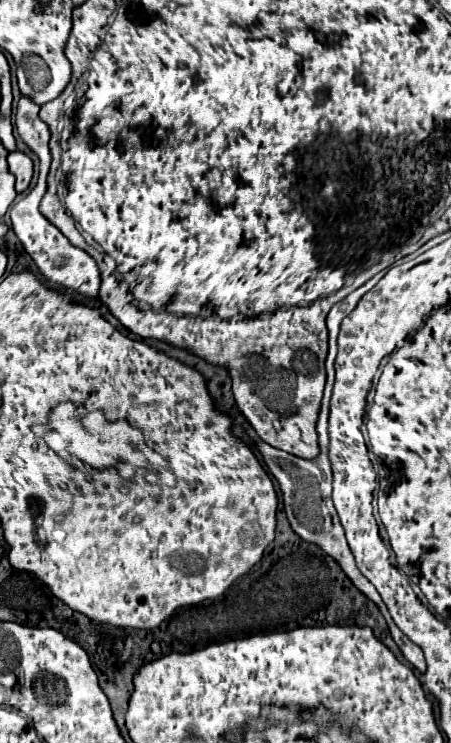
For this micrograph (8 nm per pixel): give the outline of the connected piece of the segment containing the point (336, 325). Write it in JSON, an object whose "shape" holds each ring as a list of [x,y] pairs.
{"shape":[[[342,300],[338,304],[334,304],[334,308],[330,310],[328,318],[326,318],[326,326],[328,326],[328,332],[330,332],[330,352],[328,352],[328,358],[326,358],[326,368],[328,368],[328,374],[332,376],[334,380],[334,358],[336,358],[336,336],[338,336],[338,330],[340,330],[340,322],[342,318],[346,316],[346,312],[342,310]]]}

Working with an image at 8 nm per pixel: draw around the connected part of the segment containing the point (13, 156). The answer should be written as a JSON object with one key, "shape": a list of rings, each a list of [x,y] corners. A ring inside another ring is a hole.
{"shape":[[[10,152],[8,168],[16,176],[16,192],[24,192],[32,178],[32,160],[22,152]]]}

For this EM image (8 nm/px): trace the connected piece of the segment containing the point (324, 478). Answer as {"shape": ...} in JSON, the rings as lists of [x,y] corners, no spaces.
{"shape":[[[326,410],[322,412],[322,418],[318,418],[320,456],[318,456],[318,460],[310,460],[310,462],[308,462],[308,460],[302,460],[302,458],[298,458],[298,456],[286,454],[286,452],[282,452],[282,450],[276,450],[276,448],[268,446],[268,444],[264,444],[264,442],[256,436],[256,432],[252,430],[252,426],[250,426],[248,422],[244,424],[244,428],[246,428],[246,432],[254,438],[254,444],[256,444],[256,448],[258,448],[260,458],[264,460],[268,472],[270,472],[270,474],[278,480],[278,484],[280,484],[280,490],[282,490],[282,496],[284,496],[284,512],[286,512],[286,516],[288,516],[288,522],[290,522],[292,530],[294,530],[302,540],[320,546],[328,556],[332,556],[332,558],[340,564],[340,568],[342,568],[344,574],[352,580],[352,584],[380,608],[380,612],[384,614],[384,618],[388,620],[388,624],[390,624],[390,628],[392,628],[394,642],[396,642],[398,648],[402,650],[404,658],[406,658],[418,672],[424,674],[424,672],[426,672],[426,662],[424,662],[422,650],[420,650],[412,640],[408,640],[408,638],[394,626],[394,622],[392,622],[392,618],[390,618],[390,614],[388,614],[388,610],[386,610],[386,606],[384,606],[380,594],[376,592],[376,588],[374,588],[374,586],[360,574],[360,570],[356,568],[354,556],[352,556],[352,552],[350,552],[350,548],[348,548],[348,542],[346,542],[346,538],[344,538],[344,528],[342,528],[342,524],[340,524],[340,520],[338,520],[336,508],[332,506],[332,464],[330,464],[330,460],[328,460],[328,420],[326,420]]]}

